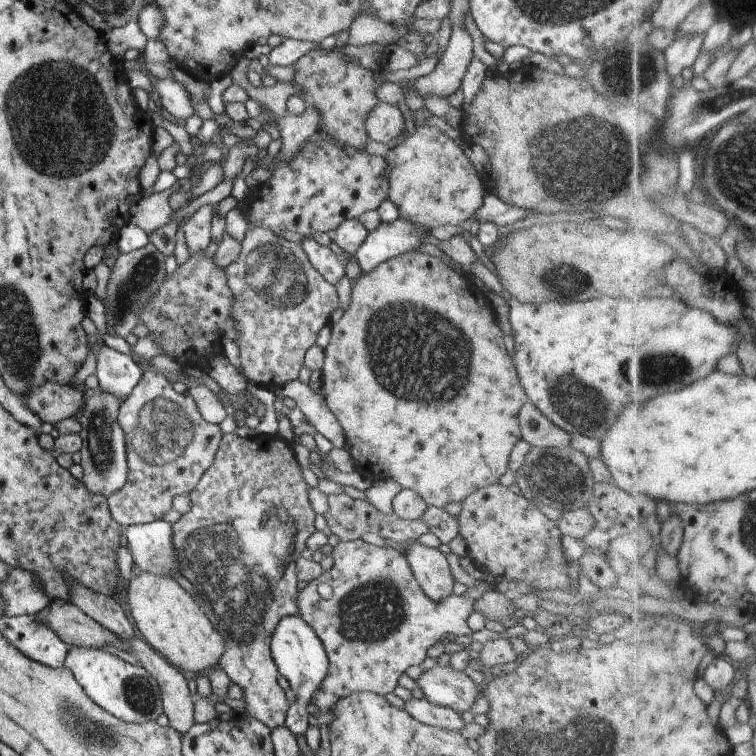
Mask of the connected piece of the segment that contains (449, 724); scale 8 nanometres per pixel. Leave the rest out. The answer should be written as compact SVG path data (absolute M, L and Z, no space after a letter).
M424 698L404 702L404 711L421 724L459 733L465 725L461 715L447 707L431 704Z

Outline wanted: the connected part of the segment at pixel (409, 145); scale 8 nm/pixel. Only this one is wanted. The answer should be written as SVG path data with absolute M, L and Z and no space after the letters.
M417 126L413 133L405 134L397 142L391 144L391 149L385 157L388 164L387 186L388 198L398 210L398 216L418 225L427 227L443 224L462 225L471 219L479 208L484 197L481 180L469 160L463 155L461 148L449 140L437 128Z

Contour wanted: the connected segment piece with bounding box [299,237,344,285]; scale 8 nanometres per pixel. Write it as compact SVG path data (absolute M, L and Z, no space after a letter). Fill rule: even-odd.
M303 237L299 246L310 265L329 284L334 285L344 275L343 265L329 247L320 245L313 237Z

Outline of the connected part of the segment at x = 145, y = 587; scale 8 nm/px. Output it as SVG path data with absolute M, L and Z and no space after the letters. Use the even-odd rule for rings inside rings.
M151 573L131 576L125 604L144 641L176 669L203 674L217 667L225 652L225 637L214 628L209 614L173 579Z

